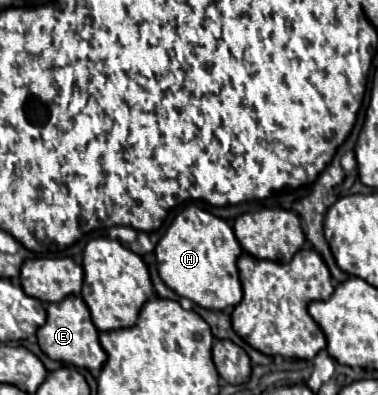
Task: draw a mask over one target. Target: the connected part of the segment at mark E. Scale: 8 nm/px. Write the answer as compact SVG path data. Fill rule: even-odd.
M66 296L62 302L48 306L46 324L38 330L38 344L48 358L86 370L100 370L108 358L98 342L98 330L90 318L90 310L78 296Z

